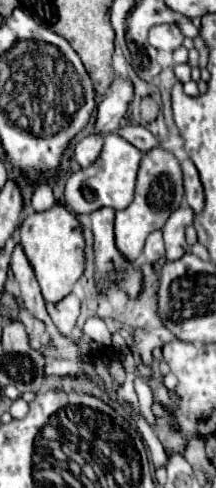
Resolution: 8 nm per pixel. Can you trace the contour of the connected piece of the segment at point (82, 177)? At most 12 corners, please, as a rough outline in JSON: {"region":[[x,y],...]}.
{"region":[[117,133],[67,179],[73,213],[127,207],[141,151]]}

